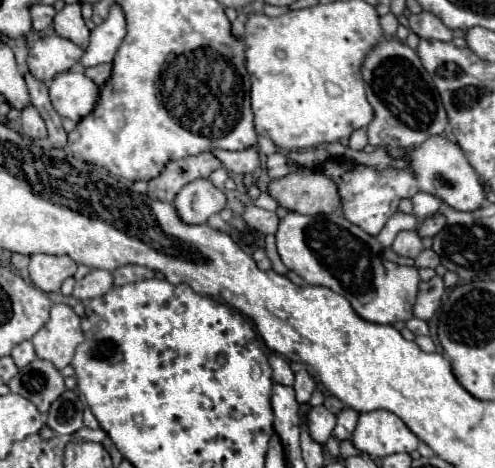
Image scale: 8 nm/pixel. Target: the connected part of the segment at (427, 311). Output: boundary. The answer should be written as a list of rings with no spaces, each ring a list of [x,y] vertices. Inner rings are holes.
[[[436,275],[426,283],[422,281],[420,289],[418,289],[418,299],[416,299],[416,305],[414,305],[414,317],[428,321],[436,313],[440,301],[442,301],[442,295],[444,295],[442,277]]]

